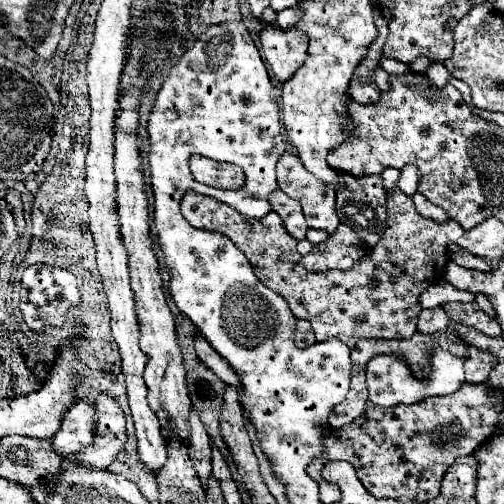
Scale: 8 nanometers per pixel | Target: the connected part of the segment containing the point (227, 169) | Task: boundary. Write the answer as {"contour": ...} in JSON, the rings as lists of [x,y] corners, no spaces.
{"contour":[[[192,156],[190,168],[196,180],[202,184],[224,188],[224,190],[236,190],[244,186],[244,172],[236,164]]]}

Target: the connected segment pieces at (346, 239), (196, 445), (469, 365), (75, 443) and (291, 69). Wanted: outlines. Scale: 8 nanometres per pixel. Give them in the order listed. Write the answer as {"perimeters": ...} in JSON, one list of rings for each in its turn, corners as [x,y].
{"perimeters":[[[[340,224],[326,242],[316,244],[312,252],[302,258],[302,266],[308,272],[326,272],[332,268],[346,270],[352,268],[366,252],[368,246],[356,236],[356,232],[346,224]]],[[[192,412],[190,414],[190,426],[192,426],[192,434],[190,434],[190,460],[194,462],[194,468],[198,472],[198,478],[204,484],[208,484],[208,476],[212,476],[212,454],[210,454],[210,440],[206,434],[204,424],[200,422],[198,414]]],[[[466,346],[468,348],[468,354],[464,354],[464,364],[466,364],[466,380],[468,382],[484,382],[488,380],[488,374],[490,370],[494,368],[496,364],[496,358],[492,354],[486,354],[486,352],[480,352],[472,346]]],[[[78,402],[72,404],[68,412],[64,412],[62,426],[50,442],[60,456],[68,456],[92,444],[92,440],[94,440],[94,406]]],[[[264,26],[260,44],[272,72],[282,84],[288,82],[306,60],[308,36],[296,28],[280,30],[276,26]]]]}

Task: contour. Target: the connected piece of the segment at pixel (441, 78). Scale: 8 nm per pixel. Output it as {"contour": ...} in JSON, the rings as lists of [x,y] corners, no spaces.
{"contour":[[[432,62],[432,64],[428,66],[428,70],[426,70],[426,76],[428,76],[430,82],[434,82],[436,86],[444,86],[444,84],[450,82],[450,74],[448,74],[448,70],[444,68],[444,64],[440,64],[440,62]]]}

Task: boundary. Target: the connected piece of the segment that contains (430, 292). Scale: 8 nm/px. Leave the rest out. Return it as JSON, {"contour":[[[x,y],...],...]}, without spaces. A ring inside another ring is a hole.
{"contour":[[[448,282],[434,284],[432,288],[426,288],[420,294],[422,308],[436,308],[436,306],[440,306],[444,302],[472,302],[474,300],[475,295],[472,292],[460,292]]]}

